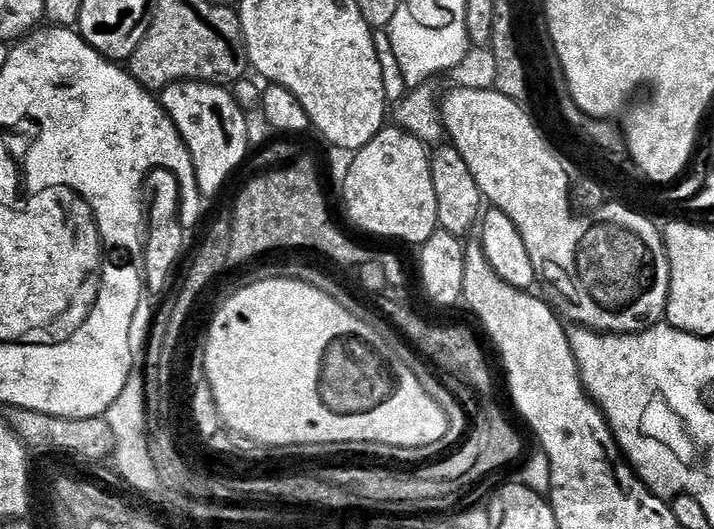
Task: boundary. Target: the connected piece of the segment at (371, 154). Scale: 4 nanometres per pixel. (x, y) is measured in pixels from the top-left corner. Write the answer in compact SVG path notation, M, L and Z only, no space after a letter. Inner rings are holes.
M385 126L378 135L351 157L344 172L344 208L348 216L364 232L372 236L385 236L388 240L401 240L404 244L421 246L436 231L438 207L434 186L428 172L429 149L423 140L414 138L403 128Z

